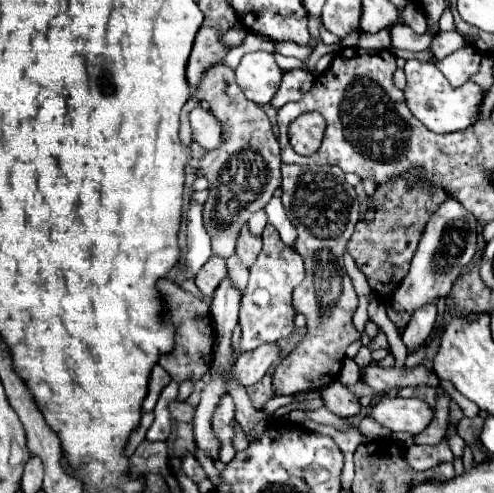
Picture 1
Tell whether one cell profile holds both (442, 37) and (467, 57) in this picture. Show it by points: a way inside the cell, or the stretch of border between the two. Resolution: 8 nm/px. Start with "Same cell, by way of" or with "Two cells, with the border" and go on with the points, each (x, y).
Two cells, with the border (438, 60), (444, 59), (451, 55), (451, 53), (468, 45)

